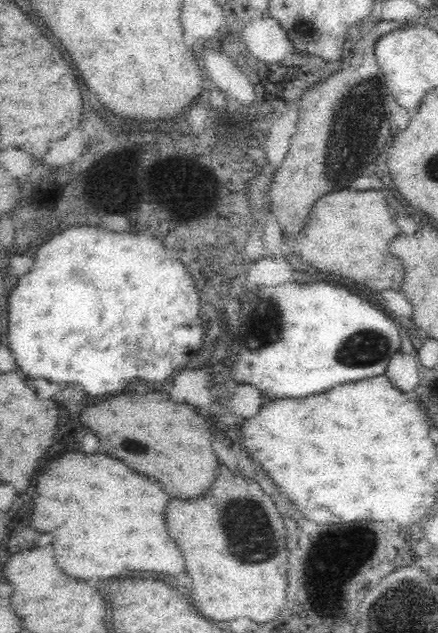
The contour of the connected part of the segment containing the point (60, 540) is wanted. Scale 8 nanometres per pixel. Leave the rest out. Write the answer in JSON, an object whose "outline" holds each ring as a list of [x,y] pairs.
{"outline":[[[64,452],[58,458],[44,464],[42,472],[36,476],[30,526],[38,532],[48,532],[54,538],[56,558],[68,576],[80,578],[88,585],[95,586],[110,576],[118,576],[124,570],[156,570],[176,574],[184,570],[184,558],[180,556],[176,544],[164,526],[164,510],[168,496],[162,486],[134,470],[124,462],[104,456],[104,454],[84,454],[84,452]]]}

